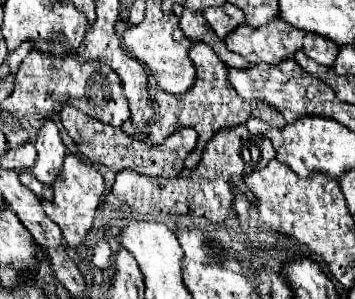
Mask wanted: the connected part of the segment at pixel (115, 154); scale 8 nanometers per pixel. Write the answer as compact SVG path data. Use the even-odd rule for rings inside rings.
M69 102L63 106L59 116L61 116L61 124L69 132L69 136L77 142L79 152L83 156L87 156L91 162L99 162L113 172L129 168L133 172L147 174L147 176L173 178L181 172L185 156L195 148L195 142L197 142L197 132L193 128L175 130L169 138L165 138L163 144L153 144L153 142L147 142L147 140L139 140L139 138L135 138L135 136L131 136L123 130L117 130L115 126L97 122L95 118L89 118L87 114L81 114L81 110L77 110L75 106L69 106Z

